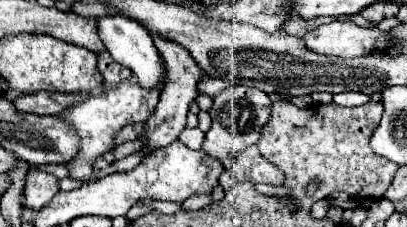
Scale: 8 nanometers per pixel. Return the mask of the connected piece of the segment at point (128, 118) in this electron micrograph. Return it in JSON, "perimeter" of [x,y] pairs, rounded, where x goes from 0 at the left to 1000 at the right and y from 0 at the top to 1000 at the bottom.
{"perimeter":[[[300,352],[285,388],[256,396],[246,414],[221,414],[192,441],[182,467],[162,476],[162,493],[147,502],[147,520],[177,555],[197,608],[197,652],[177,705],[167,705],[157,731],[172,758],[177,793],[221,793],[231,758],[231,696],[260,678],[280,643],[280,599],[324,537],[359,537],[364,511],[378,502],[378,476],[393,432],[393,388],[349,388],[344,370],[324,370],[319,352]]]}

